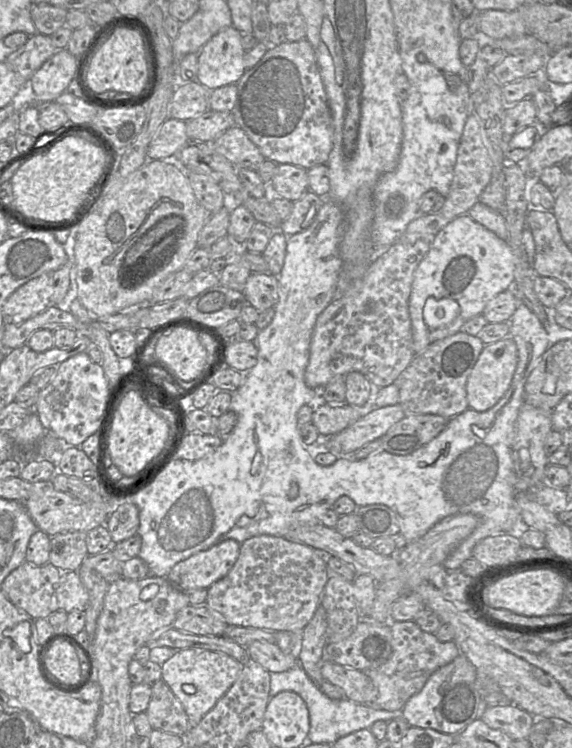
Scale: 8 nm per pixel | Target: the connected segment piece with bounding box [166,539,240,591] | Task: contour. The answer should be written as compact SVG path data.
M234 539L224 540L178 562L166 578L183 591L208 589L230 571L238 558L239 550L239 542Z

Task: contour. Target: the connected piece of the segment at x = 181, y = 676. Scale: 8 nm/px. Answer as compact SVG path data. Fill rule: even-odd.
M187 648L176 651L161 667L161 679L183 705L188 718L189 730L199 724L232 686L239 676L243 664L223 652Z

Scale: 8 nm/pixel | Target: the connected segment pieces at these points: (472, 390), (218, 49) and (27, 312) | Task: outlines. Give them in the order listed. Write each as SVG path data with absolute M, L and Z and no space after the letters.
M510 336L495 343L485 345L466 382L469 408L478 412L484 412L494 407L508 390L517 363L517 347Z
M233 26L215 34L198 53L197 81L209 89L236 84L246 71L242 34Z
M43 274L17 288L2 308L4 325L19 324L46 310L50 305L51 274Z

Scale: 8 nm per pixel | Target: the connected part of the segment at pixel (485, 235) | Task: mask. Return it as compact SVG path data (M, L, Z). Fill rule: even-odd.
M468 214L457 216L435 236L429 251L418 264L413 275L408 302L414 354L431 343L458 333L463 324L482 314L487 303L506 291L514 279L514 254L505 240L474 221Z

